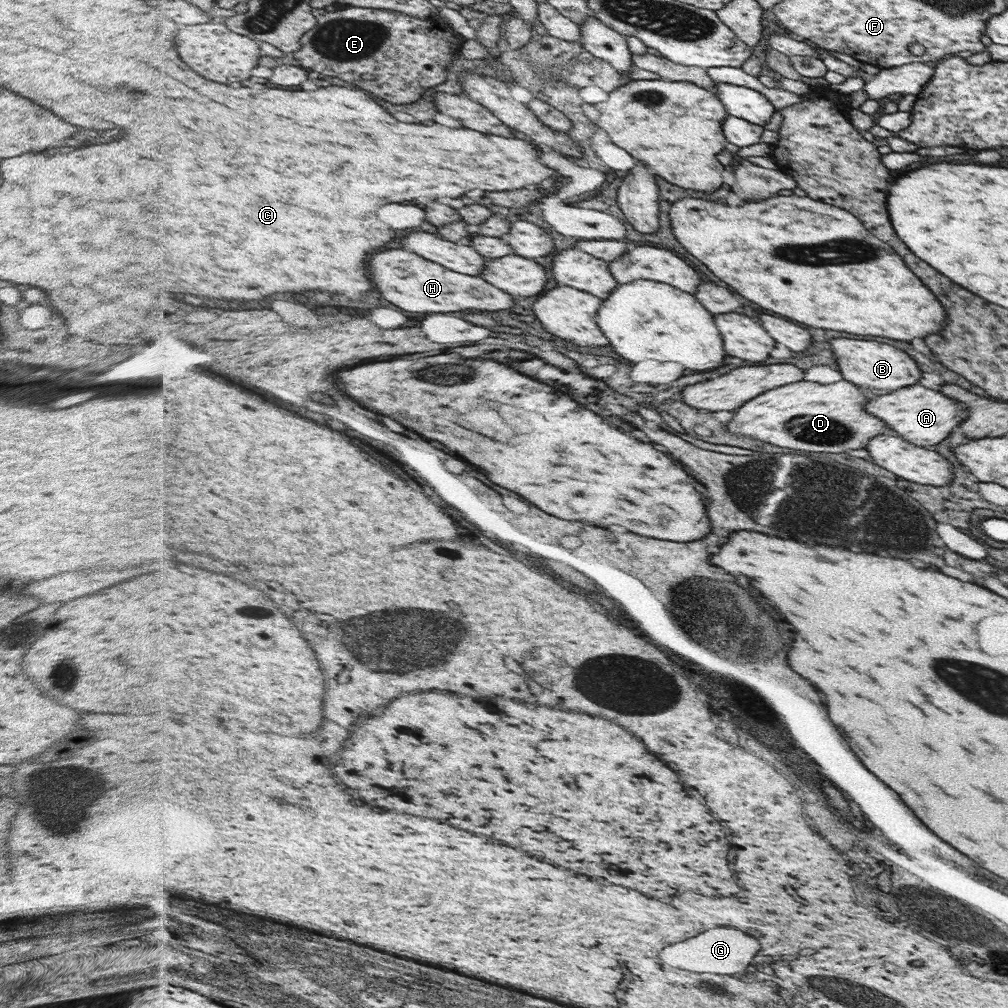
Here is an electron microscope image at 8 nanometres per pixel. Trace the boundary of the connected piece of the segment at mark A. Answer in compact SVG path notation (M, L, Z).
M916 384L886 396L872 398L870 412L874 412L874 416L882 416L882 420L886 420L886 424L890 424L890 428L898 432L898 436L906 436L906 440L914 440L914 444L932 446L942 442L952 432L954 426L958 426L964 418L968 418L966 406L962 401L956 402L952 398L945 393L940 394Z

